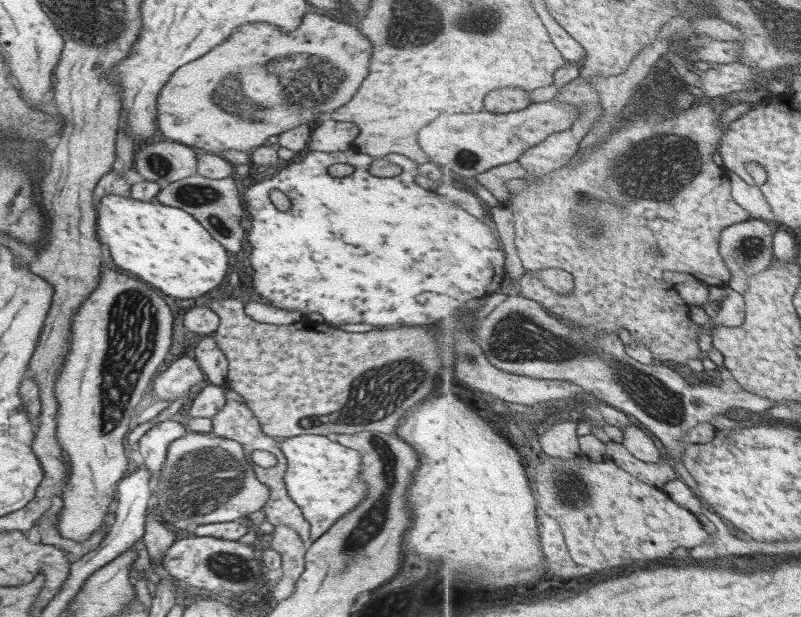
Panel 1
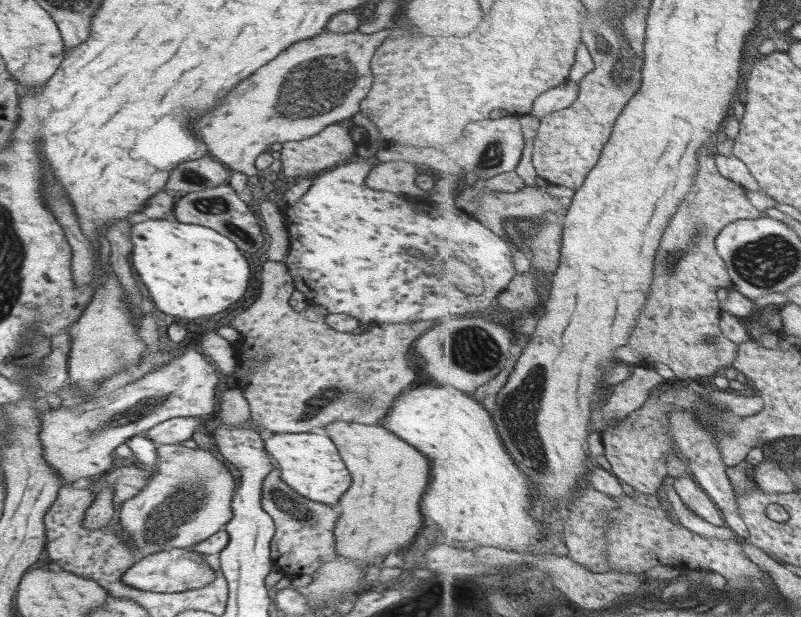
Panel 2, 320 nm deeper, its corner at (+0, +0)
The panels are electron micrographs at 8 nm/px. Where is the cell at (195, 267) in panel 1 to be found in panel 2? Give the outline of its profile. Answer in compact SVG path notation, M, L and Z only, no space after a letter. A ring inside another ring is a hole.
M166 219L131 226L131 264L145 284L157 310L185 318L207 318L227 310L247 290L249 268L237 246L225 236L197 224Z

